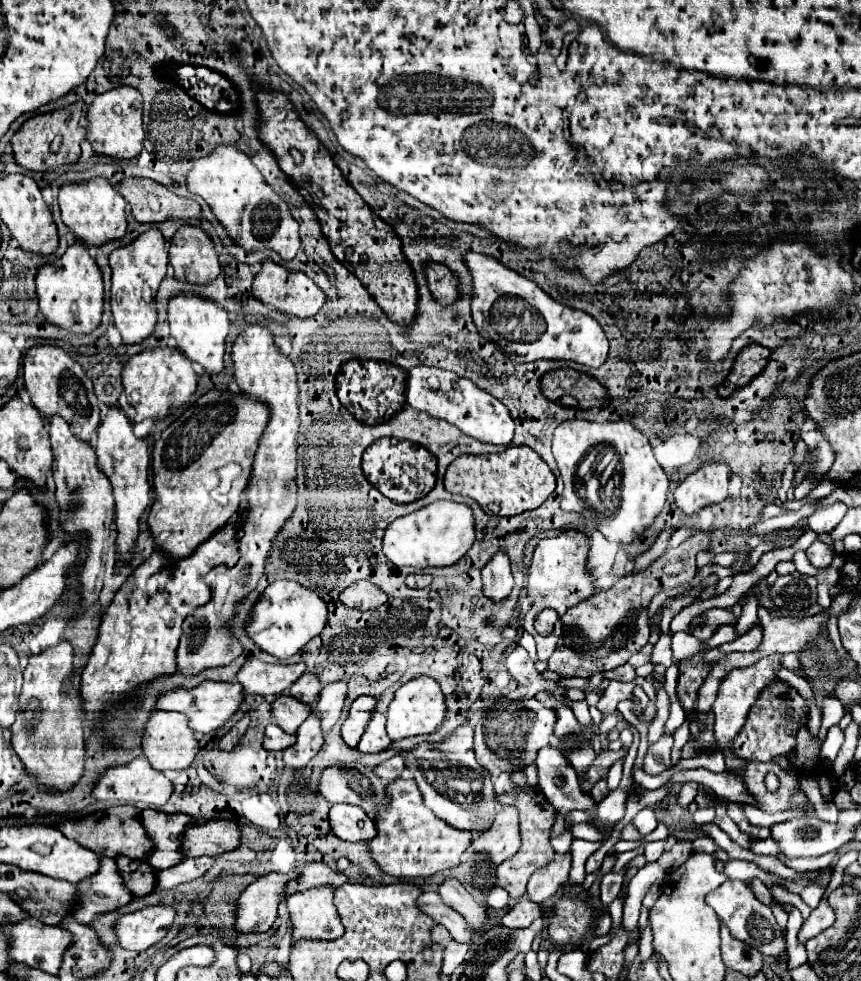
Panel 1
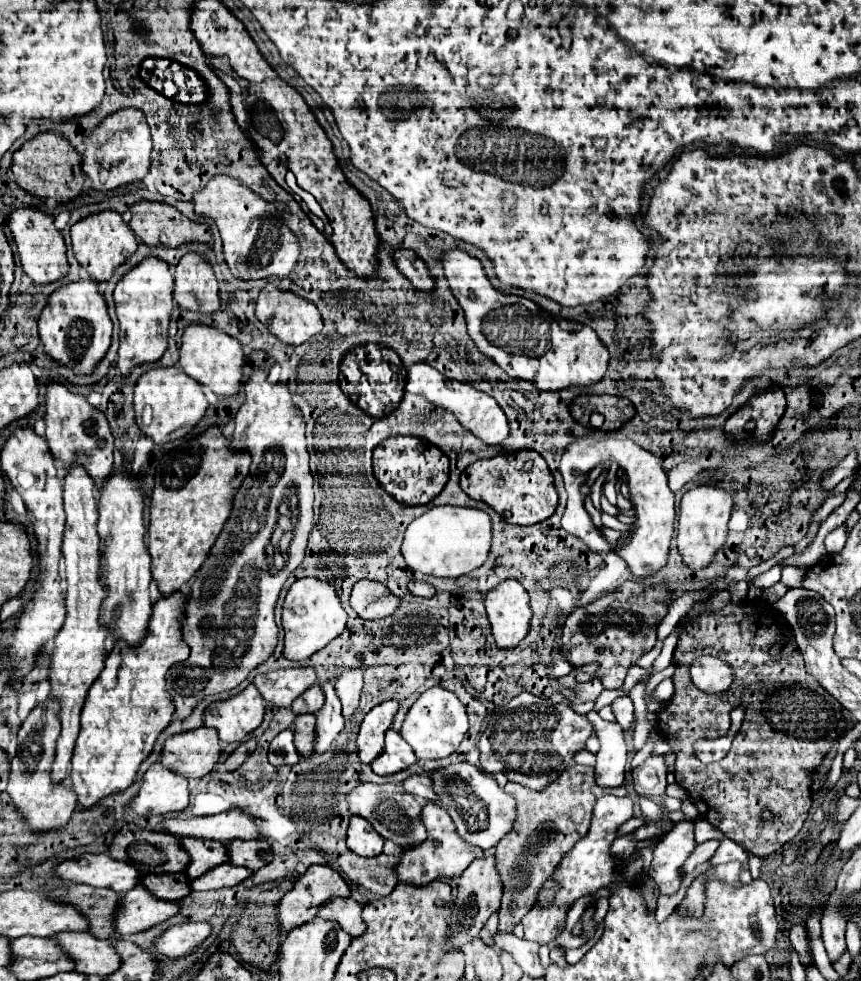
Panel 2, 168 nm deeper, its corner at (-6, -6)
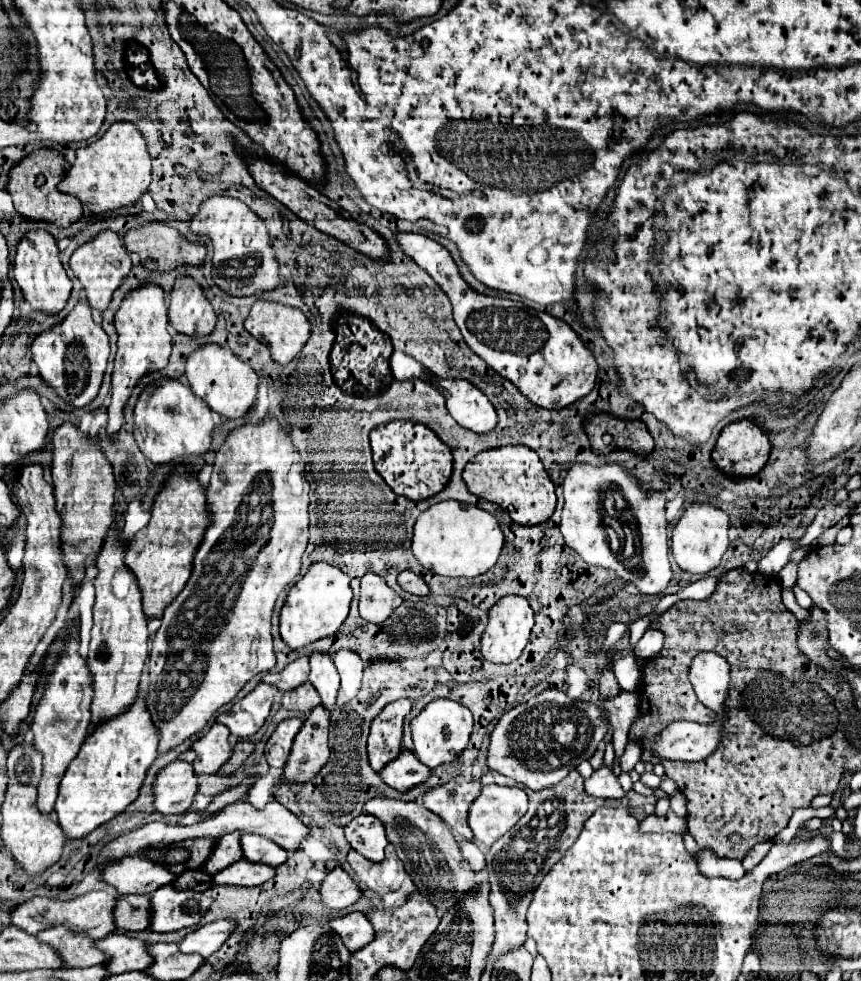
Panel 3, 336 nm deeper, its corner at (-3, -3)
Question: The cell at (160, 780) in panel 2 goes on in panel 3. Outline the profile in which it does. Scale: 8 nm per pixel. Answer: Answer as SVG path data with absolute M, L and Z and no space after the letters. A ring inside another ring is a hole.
M175 760L161 768L153 782L153 806L161 814L183 814L197 792L197 778L191 764Z

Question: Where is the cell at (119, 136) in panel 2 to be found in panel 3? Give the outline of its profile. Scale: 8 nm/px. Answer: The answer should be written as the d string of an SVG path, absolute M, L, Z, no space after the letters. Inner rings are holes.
M113 122L111 128L93 144L77 150L77 160L69 168L59 188L67 194L79 196L91 214L111 214L121 206L129 206L141 198L151 182L151 158L143 134L135 122Z

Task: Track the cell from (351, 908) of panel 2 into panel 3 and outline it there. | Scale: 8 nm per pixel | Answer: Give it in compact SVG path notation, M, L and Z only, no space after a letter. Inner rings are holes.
M351 912L345 916L337 916L329 920L329 926L343 938L349 952L355 952L369 944L375 936L371 922L365 918L363 912Z

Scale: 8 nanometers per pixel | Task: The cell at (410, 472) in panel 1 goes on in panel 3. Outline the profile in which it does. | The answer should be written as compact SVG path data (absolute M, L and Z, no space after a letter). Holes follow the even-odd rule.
M397 420L383 424L371 432L371 448L375 470L397 494L411 500L425 500L441 492L451 476L453 456L447 444L443 444L435 432L423 424L409 420Z

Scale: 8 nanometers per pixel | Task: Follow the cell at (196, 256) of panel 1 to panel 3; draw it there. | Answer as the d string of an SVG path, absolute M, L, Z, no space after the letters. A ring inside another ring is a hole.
M183 276L175 280L169 292L169 320L177 332L189 336L207 336L213 332L217 316L195 278Z

